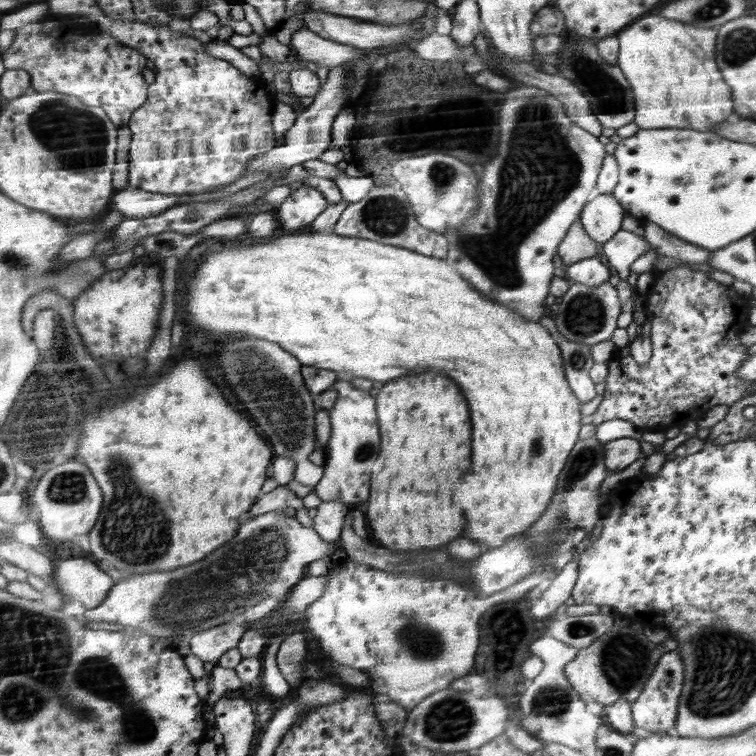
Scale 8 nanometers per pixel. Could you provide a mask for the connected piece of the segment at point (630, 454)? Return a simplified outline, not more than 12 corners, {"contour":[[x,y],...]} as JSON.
{"contour":[[642,441],[605,443],[608,473],[630,467],[642,455]]}

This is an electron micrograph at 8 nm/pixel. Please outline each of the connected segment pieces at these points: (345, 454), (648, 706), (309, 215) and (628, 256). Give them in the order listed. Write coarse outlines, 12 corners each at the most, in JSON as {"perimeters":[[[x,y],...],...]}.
{"perimeters":[[[348,374],[329,414],[314,490],[347,505],[368,498],[380,452],[376,399]],[[681,652],[662,654],[631,704],[635,726],[666,733],[684,680]],[[319,189],[292,190],[276,207],[279,232],[308,229],[328,207]],[[620,229],[601,256],[626,280],[630,266],[651,249],[635,232]]]}

